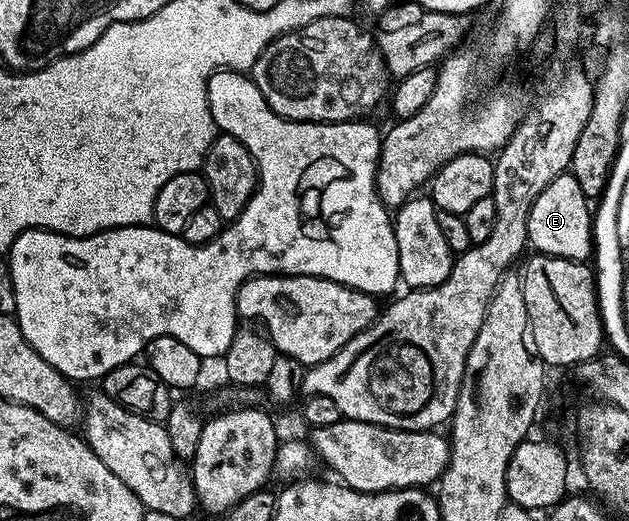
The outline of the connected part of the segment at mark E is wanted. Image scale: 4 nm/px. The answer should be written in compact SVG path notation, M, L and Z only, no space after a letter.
M568 171L557 179L553 179L549 183L549 187L545 187L545 191L541 191L541 195L537 195L537 199L529 211L527 239L530 248L539 255L560 257L561 259L581 262L586 262L592 256L593 209L589 204L589 198L585 195L585 191L581 191L581 183L577 183L577 179L571 172Z

